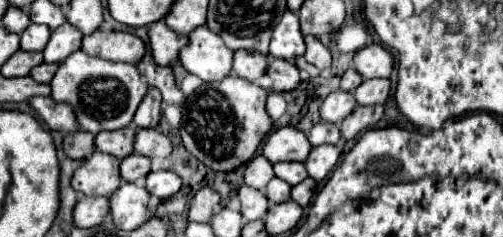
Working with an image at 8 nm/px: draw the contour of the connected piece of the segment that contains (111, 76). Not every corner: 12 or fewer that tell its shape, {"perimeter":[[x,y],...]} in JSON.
{"perimeter":[[60,62],[52,98],[98,134],[132,122],[148,84],[134,64]]}

